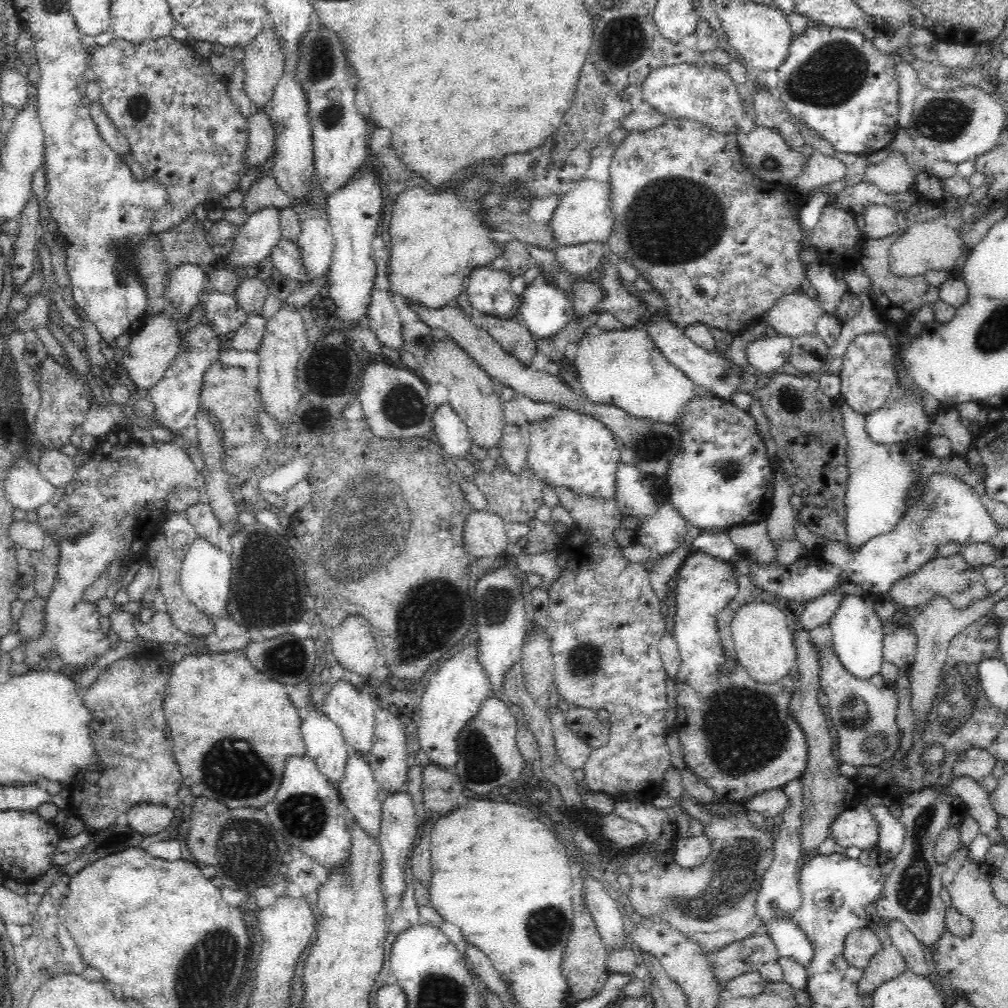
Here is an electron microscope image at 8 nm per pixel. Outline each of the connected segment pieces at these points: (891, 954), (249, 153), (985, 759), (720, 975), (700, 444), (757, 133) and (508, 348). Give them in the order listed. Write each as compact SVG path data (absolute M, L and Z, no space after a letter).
M881 919L877 923L877 930L874 931L883 943L880 951L873 954L869 966L862 970L863 978L860 980L858 990L860 996L866 999L866 996L875 992L876 988L907 971L907 965L901 956L901 953L894 947L890 936L886 933L886 919Z
M267 109L257 111L247 122L249 141L243 154L243 161L248 169L263 165L275 149L274 125L266 111Z
M968 749L951 768L951 777L956 779L960 776L968 776L978 782L993 771L996 761L997 759L986 749Z
M764 927L742 941L732 942L719 952L709 953L716 982L726 986L729 980L748 972L759 972L768 962L778 962L779 954Z
M696 394L690 404L683 406L683 413L674 425L679 430L682 450L680 454L676 454L676 458L672 458L668 466L665 485L671 506L686 521L688 528L728 532L736 526L767 522L772 510L775 472L771 468L766 445L747 411L712 394Z
M753 124L753 129L750 132L744 133L744 131L738 130L735 138L739 145L743 163L748 166L748 170L759 179L786 185L790 183L793 178L801 175L807 158L805 158L798 149L790 150L784 142L784 139L772 129Z
M482 315L481 329L484 329L512 357L522 365L530 366L537 350L532 333L517 323L516 318L499 319L492 315Z

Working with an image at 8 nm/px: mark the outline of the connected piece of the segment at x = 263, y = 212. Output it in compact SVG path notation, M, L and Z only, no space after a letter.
M268 206L250 215L236 230L228 264L233 268L257 266L281 239L280 208Z

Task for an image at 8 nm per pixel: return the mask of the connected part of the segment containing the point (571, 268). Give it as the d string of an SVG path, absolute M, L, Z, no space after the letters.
M587 242L577 245L558 246L555 250L556 261L562 269L572 273L572 275L587 275L596 270L600 265L601 259L604 257L602 246L605 245L600 242Z

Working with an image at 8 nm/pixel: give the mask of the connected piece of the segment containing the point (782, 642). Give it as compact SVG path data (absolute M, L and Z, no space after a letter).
M750 602L742 605L734 615L731 622L731 633L734 641L735 654L738 664L747 670L750 678L757 683L776 683L788 675L792 668L796 668L796 647L793 639L793 631L788 627L786 614L782 610L766 602Z

